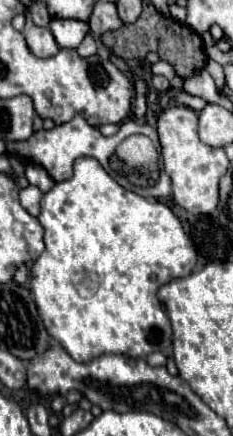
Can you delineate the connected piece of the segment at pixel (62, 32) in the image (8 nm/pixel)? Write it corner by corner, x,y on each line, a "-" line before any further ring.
58,20
50,22
50,30
60,48
76,48
88,34
88,24
80,20

